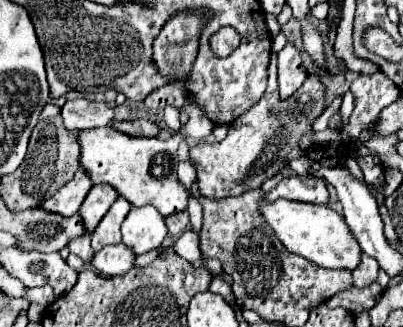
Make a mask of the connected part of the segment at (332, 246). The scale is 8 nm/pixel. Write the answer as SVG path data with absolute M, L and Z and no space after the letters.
M264 196L258 202L258 212L264 216L264 220L272 226L278 240L292 252L298 254L322 268L348 268L354 270L360 262L360 246L354 240L352 232L348 230L344 218L336 214L328 206L316 206L316 204L304 204L294 200L278 198L274 202L268 202Z

